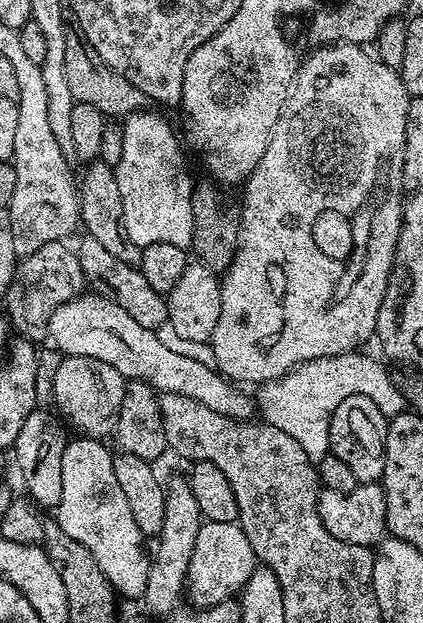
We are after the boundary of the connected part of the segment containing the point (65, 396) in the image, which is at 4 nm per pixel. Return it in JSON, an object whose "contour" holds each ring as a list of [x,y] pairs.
{"contour":[[[67,356],[61,360],[55,379],[54,403],[63,418],[68,419],[79,434],[104,439],[115,432],[126,385],[125,377],[108,363],[90,356]]]}

